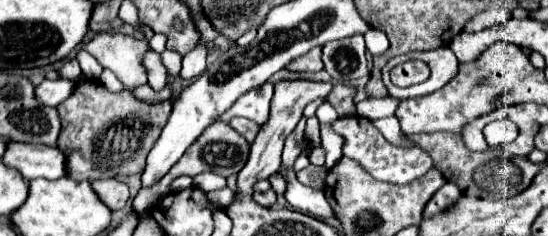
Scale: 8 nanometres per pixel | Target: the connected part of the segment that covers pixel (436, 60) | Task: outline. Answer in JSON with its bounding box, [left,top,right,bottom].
[382,48,458,98]

